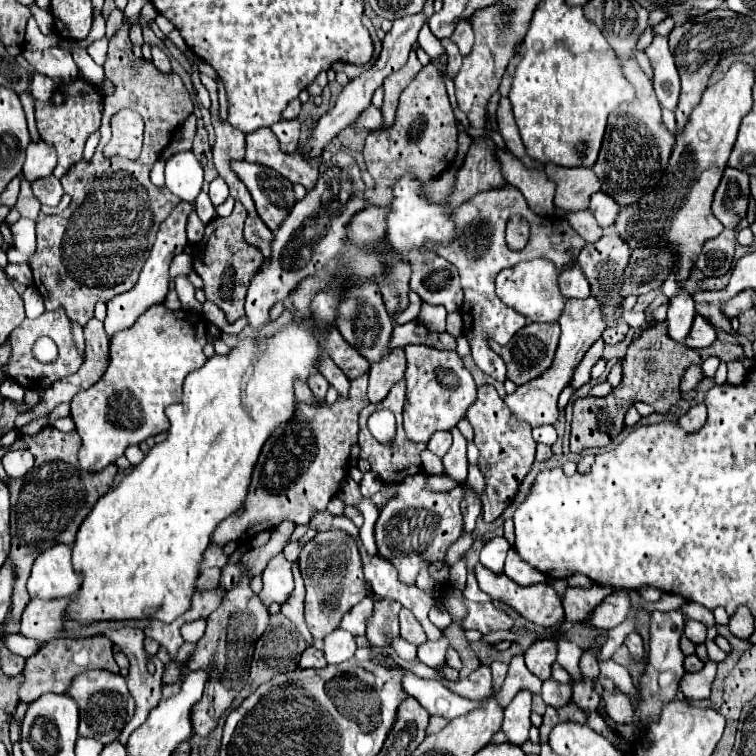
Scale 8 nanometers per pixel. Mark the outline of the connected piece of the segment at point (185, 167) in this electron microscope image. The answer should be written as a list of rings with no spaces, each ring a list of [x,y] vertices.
[[[192,151],[176,153],[166,161],[166,187],[180,197],[180,201],[194,203],[202,189],[202,165]]]

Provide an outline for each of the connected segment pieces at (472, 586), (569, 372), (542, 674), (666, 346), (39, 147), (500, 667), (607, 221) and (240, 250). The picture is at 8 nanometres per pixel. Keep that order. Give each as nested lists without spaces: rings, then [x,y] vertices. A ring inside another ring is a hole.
[[[474,571],[468,573],[468,583],[466,583],[466,589],[464,589],[464,597],[468,601],[490,601],[490,597],[478,587],[476,577],[474,577]]]
[[[594,297],[588,299],[568,299],[566,301],[566,309],[560,317],[560,327],[562,327],[562,337],[556,349],[556,357],[552,367],[540,375],[538,379],[516,387],[516,391],[512,395],[504,397],[504,403],[516,413],[518,419],[528,421],[532,427],[540,427],[546,423],[556,423],[558,419],[558,395],[560,391],[570,383],[576,365],[582,361],[584,353],[590,349],[590,345],[602,335],[604,331],[604,317],[600,313],[600,307],[596,303]]]
[[[556,631],[552,637],[538,639],[526,653],[526,667],[530,673],[534,673],[538,679],[548,679],[550,677],[550,667],[556,661],[556,641],[560,639],[560,631]],[[542,641],[542,643],[540,643]]]
[[[656,325],[648,331],[644,331],[638,339],[632,341],[628,347],[628,353],[622,361],[624,367],[624,379],[618,385],[618,389],[612,389],[606,397],[580,397],[574,401],[574,421],[572,421],[572,433],[588,433],[588,447],[604,447],[610,445],[612,439],[616,439],[622,433],[622,423],[626,411],[636,401],[650,403],[657,413],[668,413],[680,399],[678,383],[684,371],[690,365],[702,365],[708,357],[718,357],[720,361],[742,361],[746,369],[752,367],[754,361],[746,359],[742,353],[742,347],[738,343],[726,343],[716,339],[708,349],[688,349],[674,339],[666,335],[666,327]]]
[[[32,141],[26,149],[26,161],[24,161],[24,171],[22,175],[28,181],[48,177],[56,167],[56,151],[50,147],[46,141]]]
[[[494,661],[494,663],[492,663],[492,679],[494,679],[496,689],[500,689],[500,685],[504,683],[506,671],[508,671],[508,665],[506,665],[506,663],[502,663],[502,661]]]
[[[598,191],[598,193],[592,195],[590,211],[594,213],[594,217],[596,217],[596,221],[600,223],[600,227],[610,229],[612,223],[614,223],[614,217],[616,217],[618,211],[620,211],[620,207],[618,207],[618,203],[614,203],[614,199],[610,199],[610,195]]]
[[[242,203],[234,205],[234,211],[230,217],[216,217],[206,225],[206,235],[204,235],[204,251],[196,253],[196,263],[194,271],[202,277],[204,281],[204,293],[208,301],[214,301],[224,313],[230,323],[240,319],[244,315],[244,297],[250,285],[250,279],[258,273],[258,267],[262,265],[264,257],[262,253],[248,245],[242,237],[242,227],[246,219],[246,209]]]

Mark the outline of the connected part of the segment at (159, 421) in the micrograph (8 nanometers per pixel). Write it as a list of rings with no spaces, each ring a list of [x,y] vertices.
[[[158,303],[150,307],[142,319],[136,321],[136,325],[128,331],[118,333],[110,343],[110,367],[102,375],[98,383],[88,387],[86,391],[80,391],[72,399],[72,411],[70,417],[76,423],[76,431],[82,437],[82,449],[80,449],[80,467],[86,471],[102,471],[102,467],[114,463],[118,457],[124,455],[126,447],[138,445],[146,441],[148,437],[154,437],[158,433],[164,433],[170,429],[168,417],[164,409],[172,403],[182,401],[182,383],[184,377],[190,371],[200,369],[208,357],[204,355],[204,345],[208,335],[208,321],[202,313],[196,311],[170,311],[164,307],[164,303]]]

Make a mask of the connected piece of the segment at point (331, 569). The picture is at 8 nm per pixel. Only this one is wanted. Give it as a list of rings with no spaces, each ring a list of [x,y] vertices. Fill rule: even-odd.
[[[340,529],[318,533],[300,551],[298,563],[306,581],[306,621],[312,637],[320,641],[328,633],[336,631],[342,617],[366,597],[366,579],[362,571],[358,541]]]

